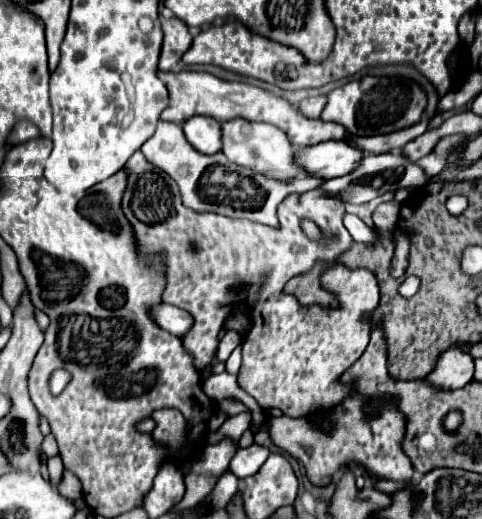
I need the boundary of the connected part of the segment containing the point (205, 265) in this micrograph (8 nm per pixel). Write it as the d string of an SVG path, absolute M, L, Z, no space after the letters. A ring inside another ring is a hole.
M135 151L131 159L125 165L127 169L127 189L121 199L121 209L127 221L133 227L135 235L135 249L141 259L147 259L147 255L165 255L165 277L167 285L161 295L161 299L169 305L181 307L191 313L193 325L191 329L181 337L183 347L187 353L193 357L195 369L205 369L205 365L211 363L215 355L215 343L219 341L219 331L223 327L223 321L231 315L235 307L245 307L251 319L251 331L243 339L243 365L237 373L237 385L249 393L263 409L281 409L283 415L287 417L303 417L321 405L339 405L349 393L347 385L339 385L339 377L363 355L367 343L369 343L369 333L371 325L367 321L367 315L379 305L379 287L373 277L373 273L365 269L347 269L343 265L333 265L325 275L323 275L323 287L329 289L331 293L337 295L339 309L325 309L321 305L311 305L311 309L303 309L297 299L291 295L283 295L283 285L299 273L305 273L315 265L315 261L321 257L323 261L337 261L337 257L351 247L351 235L343 227L343 213L345 213L345 203L367 203L375 199L377 195L383 195L387 191L397 191L397 189L411 189L411 187L421 187L423 183L429 181L425 171L417 165L407 161L403 155L395 153L383 153L383 155L365 155L361 165L337 179L325 181L321 187L323 189L313 189L309 193L293 193L291 197L283 199L277 208L279 229L271 229L259 223L251 223L247 219L229 219L217 213L195 213L189 207L183 207L181 195L177 191L175 181L161 171L159 167L151 165L141 151ZM303 217L315 221L319 229L327 231L327 237L331 241L311 241L303 229L301 221ZM261 291L261 299L255 299L255 293Z

